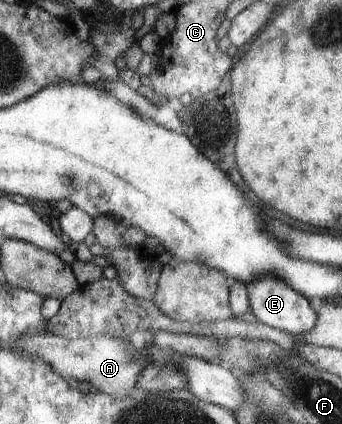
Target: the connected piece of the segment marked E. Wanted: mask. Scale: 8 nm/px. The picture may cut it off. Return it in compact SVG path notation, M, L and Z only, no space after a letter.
M258 276L245 286L248 296L248 311L252 312L256 321L298 337L314 325L316 319L315 303L286 285L280 278Z

